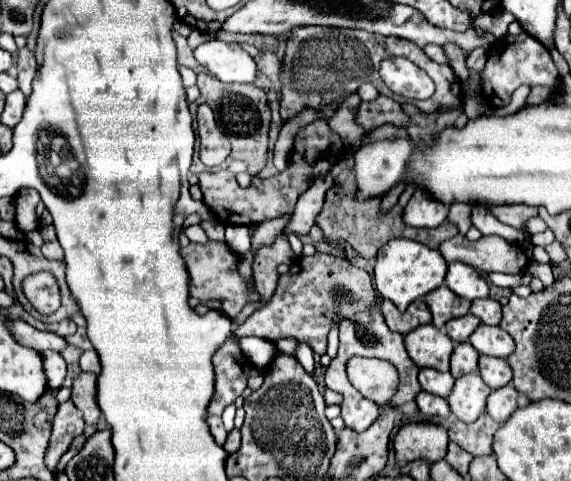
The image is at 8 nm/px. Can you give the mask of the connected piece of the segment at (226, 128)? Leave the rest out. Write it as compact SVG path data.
M209 73L197 75L197 87L201 91L201 97L197 103L207 103L215 119L221 127L221 131L231 141L231 155L229 159L241 159L249 163L249 175L255 177L267 161L267 141L269 141L269 123L271 123L271 111L267 105L267 95L257 85L241 85L241 83L221 83Z

